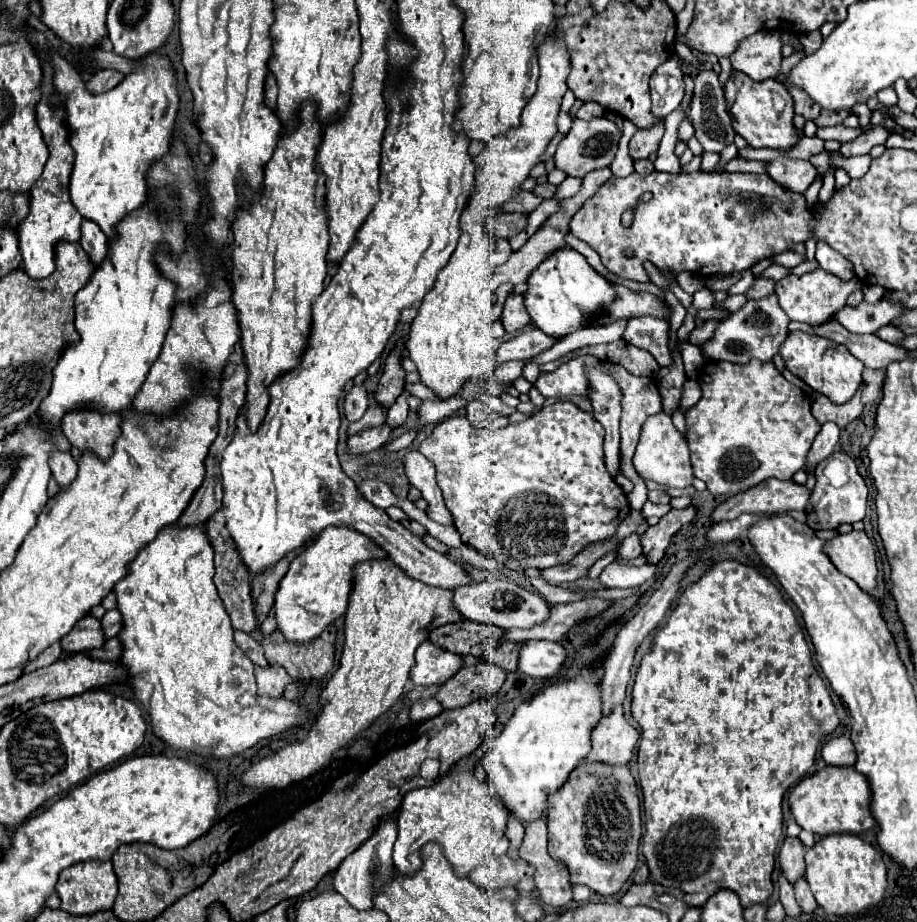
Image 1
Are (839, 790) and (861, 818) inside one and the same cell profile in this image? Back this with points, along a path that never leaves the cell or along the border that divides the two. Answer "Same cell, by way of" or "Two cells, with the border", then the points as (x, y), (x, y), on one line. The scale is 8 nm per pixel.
Same cell, by way of (851, 802)

